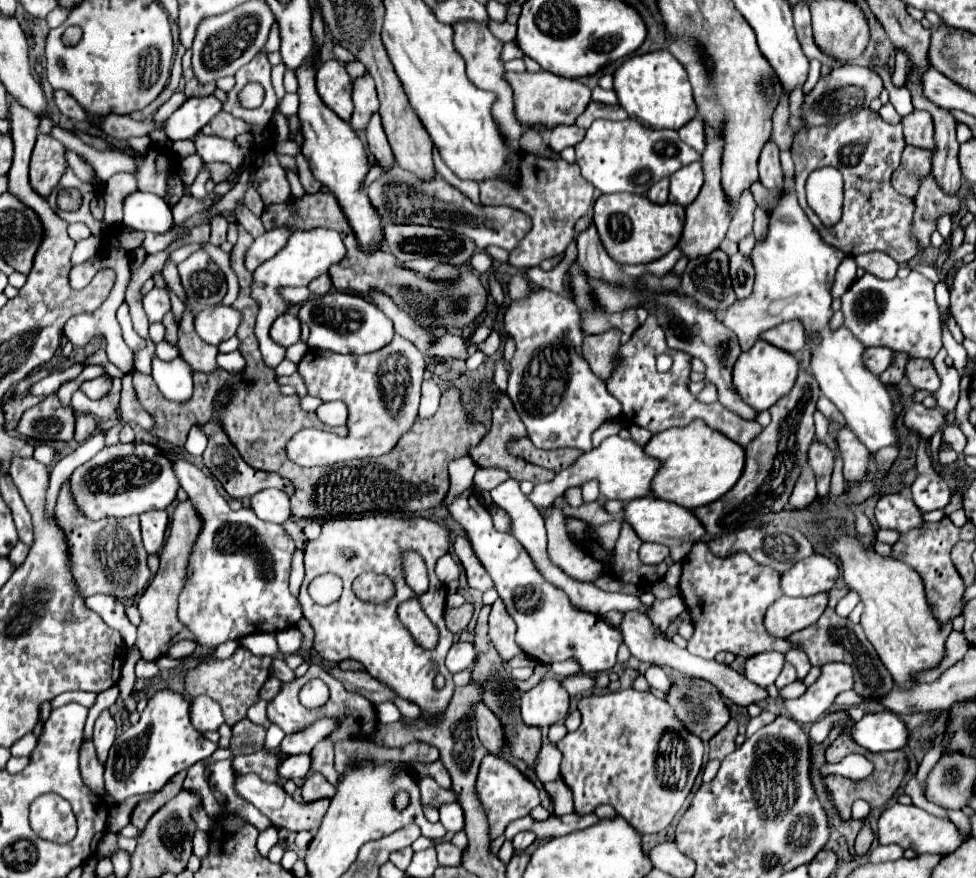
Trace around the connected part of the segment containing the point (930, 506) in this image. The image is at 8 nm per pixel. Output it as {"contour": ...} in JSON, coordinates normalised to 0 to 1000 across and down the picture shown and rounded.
{"contour":[[[942,498],[941,503],[939,533],[942,542],[933,554],[935,572],[942,576],[944,583],[966,581],[974,572],[974,558],[968,547],[958,538],[955,525],[950,519],[948,509],[953,499]]]}

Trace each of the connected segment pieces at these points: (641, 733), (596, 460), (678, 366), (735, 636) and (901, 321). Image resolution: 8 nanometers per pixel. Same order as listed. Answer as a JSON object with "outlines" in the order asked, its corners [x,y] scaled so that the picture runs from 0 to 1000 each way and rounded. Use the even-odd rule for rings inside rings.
{"outlines":[[[[644,784],[597,793],[593,797],[593,811],[597,815],[595,827],[571,845],[571,852],[577,859],[575,886],[587,902],[589,927],[603,927],[614,916],[626,916],[632,927],[659,950],[681,945],[700,918],[710,897],[712,884],[718,877],[720,845],[700,829],[700,822],[681,797],[675,797],[667,788],[653,788]]],[[[624,497],[616,503],[614,510],[608,510],[606,515],[599,515],[587,531],[573,538],[563,551],[554,551],[554,574],[567,574],[569,567],[577,565],[581,556],[595,554],[601,547],[612,544],[616,554],[616,563],[620,567],[632,567],[632,569],[651,569],[667,563],[667,547],[671,544],[671,538],[675,538],[677,528],[669,519],[663,519],[661,513],[649,503],[638,501],[634,497]]],[[[665,360],[663,367],[653,374],[649,385],[636,394],[634,405],[636,405],[636,417],[622,433],[622,444],[626,451],[630,451],[636,458],[638,462],[636,472],[644,483],[657,485],[667,494],[675,494],[688,485],[704,485],[708,478],[718,476],[728,487],[741,492],[759,508],[765,508],[780,492],[780,485],[774,478],[761,478],[759,474],[753,474],[753,469],[749,469],[747,465],[741,465],[737,458],[720,460],[718,456],[714,456],[714,451],[706,446],[704,435],[708,424],[706,417],[708,405],[683,394],[681,380],[673,369],[671,360]],[[673,403],[690,405],[690,419],[685,419],[683,424],[675,424],[671,417]]],[[[714,617],[700,638],[700,656],[696,663],[698,677],[712,713],[712,722],[704,731],[704,740],[722,752],[731,752],[739,740],[763,749],[786,740],[804,745],[810,738],[808,731],[786,724],[786,718],[782,713],[784,690],[802,679],[798,658],[798,651],[776,642],[763,629],[751,631],[747,636],[735,636],[726,629],[722,617]]],[[[933,310],[927,319],[901,319],[894,312],[878,317],[862,337],[864,371],[884,394],[909,394],[929,401],[933,408],[958,408],[964,399],[964,362],[958,346],[958,323],[942,310]]]]}

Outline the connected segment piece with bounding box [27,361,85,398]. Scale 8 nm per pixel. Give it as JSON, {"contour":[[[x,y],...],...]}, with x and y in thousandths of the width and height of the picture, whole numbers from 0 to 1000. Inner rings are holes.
{"contour":[[[85,411],[78,412],[73,417],[73,419],[69,419],[69,421],[65,421],[65,424],[58,424],[58,426],[50,426],[46,433],[42,433],[42,435],[38,435],[38,437],[34,437],[30,444],[28,444],[28,449],[32,449],[32,451],[50,451],[50,449],[56,449],[58,446],[58,442],[63,440],[63,437],[67,437],[67,435],[71,435],[71,433],[75,433],[75,431],[79,431],[79,426],[83,424],[87,419]]]}

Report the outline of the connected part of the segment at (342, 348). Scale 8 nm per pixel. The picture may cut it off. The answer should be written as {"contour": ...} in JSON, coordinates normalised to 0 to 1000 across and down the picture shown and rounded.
{"contour":[[[335,333],[333,337],[319,337],[315,344],[310,344],[306,349],[306,364],[317,369],[319,383],[315,387],[317,396],[331,396],[331,399],[341,399],[341,401],[349,401],[349,403],[376,403],[376,401],[384,401],[392,394],[397,394],[403,385],[403,367],[376,339],[368,337],[368,335],[360,335],[360,333]]]}

